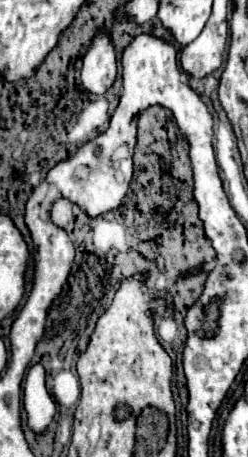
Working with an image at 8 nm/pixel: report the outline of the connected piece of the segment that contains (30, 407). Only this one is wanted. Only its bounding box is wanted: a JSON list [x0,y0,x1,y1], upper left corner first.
[22,363,56,433]

